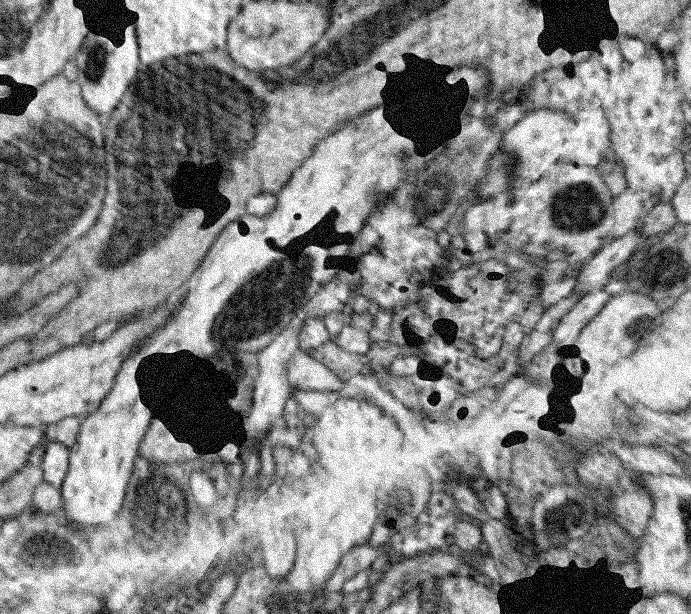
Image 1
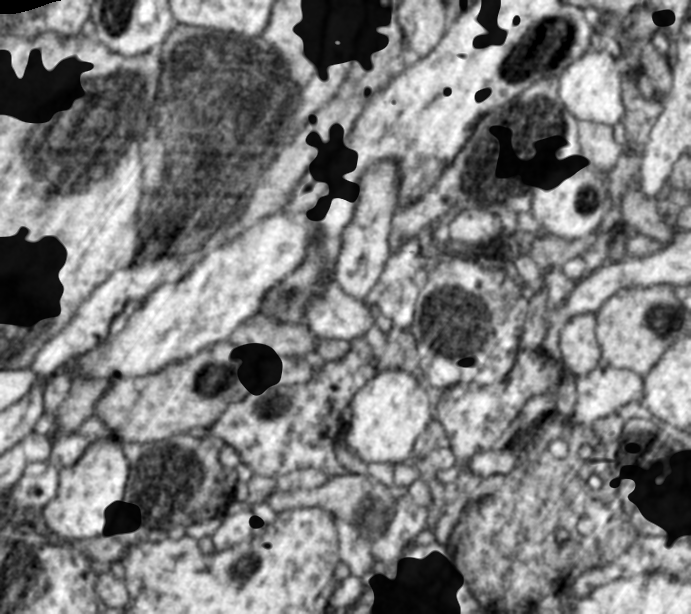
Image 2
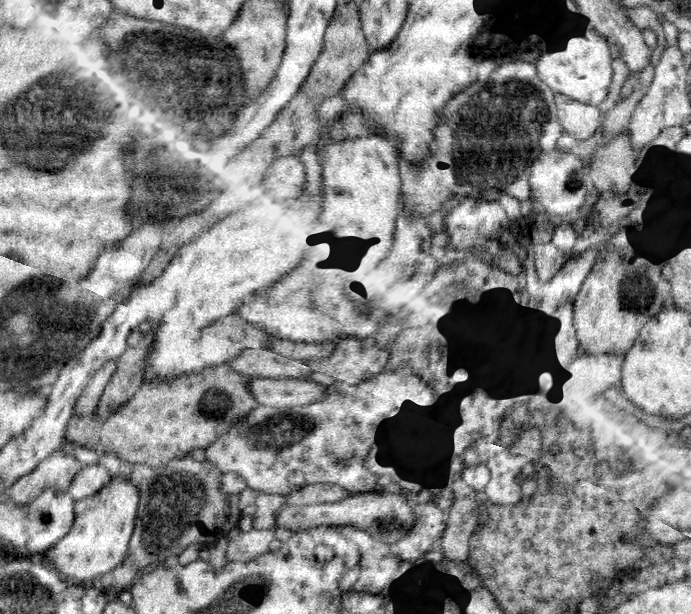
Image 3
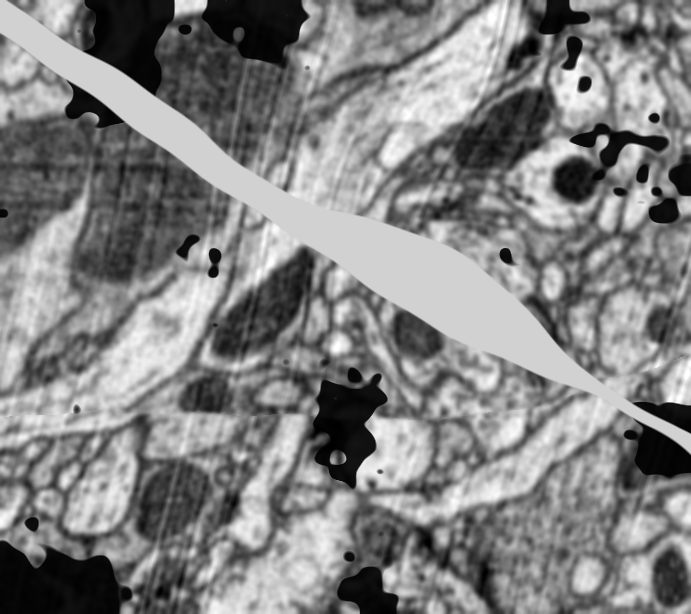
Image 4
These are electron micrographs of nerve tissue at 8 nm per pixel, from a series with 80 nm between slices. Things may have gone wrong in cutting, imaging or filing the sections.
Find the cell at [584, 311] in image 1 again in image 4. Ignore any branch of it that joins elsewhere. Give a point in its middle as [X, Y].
[581, 323]

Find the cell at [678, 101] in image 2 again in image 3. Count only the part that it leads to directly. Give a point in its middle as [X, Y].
[667, 104]

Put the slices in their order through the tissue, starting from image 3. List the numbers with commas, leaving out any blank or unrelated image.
3, 2, 4, 1

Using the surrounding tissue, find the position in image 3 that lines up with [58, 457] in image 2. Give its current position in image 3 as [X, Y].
[76, 485]

